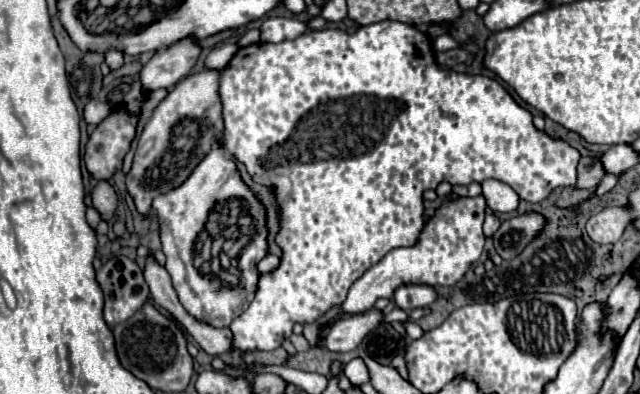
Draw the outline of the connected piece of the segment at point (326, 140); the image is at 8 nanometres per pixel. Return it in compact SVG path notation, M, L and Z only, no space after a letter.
M378 22L370 26L362 26L358 32L348 34L342 30L312 30L294 40L284 40L278 44L258 42L246 48L240 48L230 66L220 76L220 100L222 100L222 118L224 118L224 142L226 150L232 158L244 162L250 176L266 186L276 188L278 206L282 208L282 232L278 234L278 244L284 250L280 266L270 272L262 274L258 282L258 292L250 306L230 324L232 330L232 348L242 352L254 350L276 350L286 338L292 334L292 326L296 322L316 322L326 310L338 306L346 300L348 288L378 260L382 260L392 248L398 246L412 246L418 242L418 234L424 226L422 220L422 192L428 188L436 188L440 182L450 184L470 184L482 182L486 178L496 178L508 184L522 200L528 202L542 202L554 188L558 186L574 186L576 184L576 166L580 154L566 144L564 140L554 140L544 132L536 130L532 124L532 114L516 104L516 100L504 90L500 82L480 74L464 74L454 70L442 70L436 64L434 46L430 38L404 22Z

